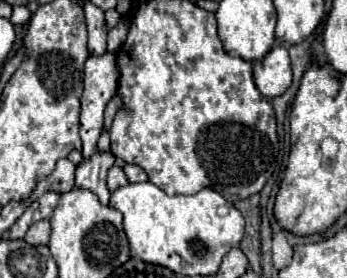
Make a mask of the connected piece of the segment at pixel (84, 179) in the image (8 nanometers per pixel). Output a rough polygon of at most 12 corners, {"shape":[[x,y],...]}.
{"shape":[[95,152],[77,164],[77,188],[109,204],[105,184],[113,152]]}

